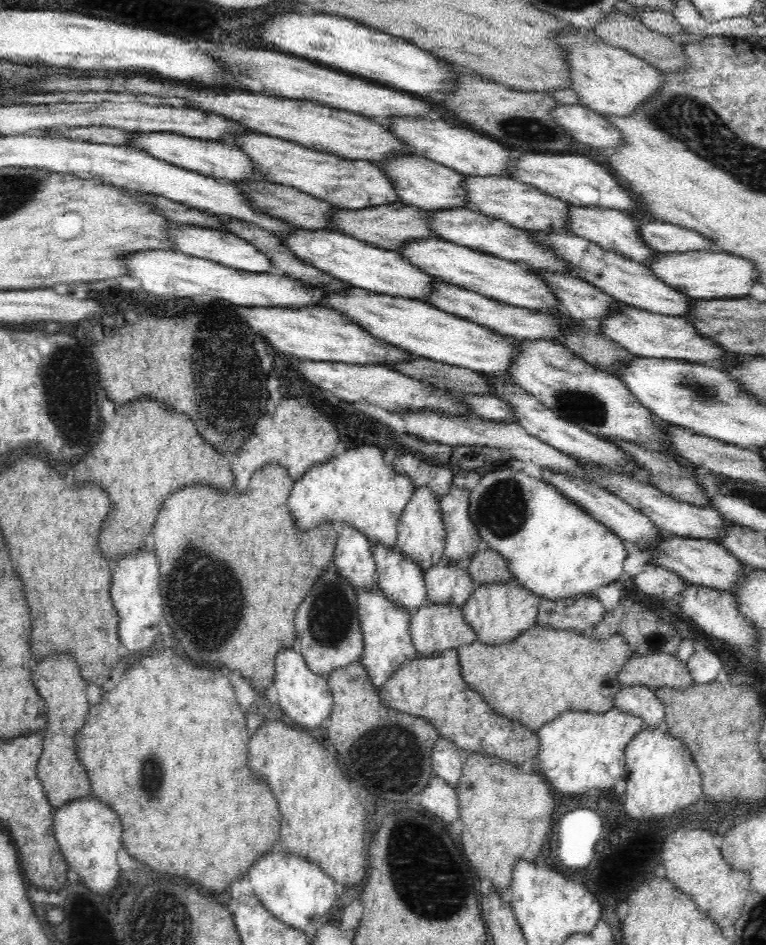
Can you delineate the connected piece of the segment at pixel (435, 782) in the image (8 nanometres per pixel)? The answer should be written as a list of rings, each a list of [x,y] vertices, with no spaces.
[[[433,776],[419,794],[424,812],[444,820],[449,826],[459,818],[457,791],[442,777]]]

